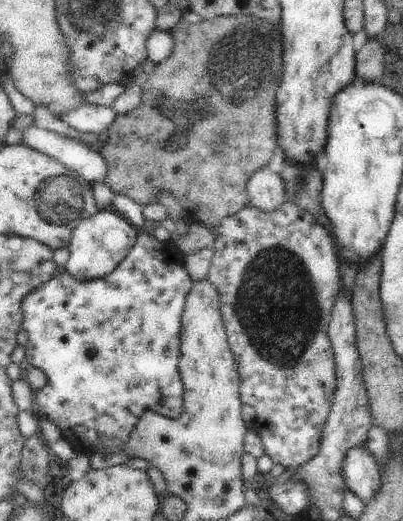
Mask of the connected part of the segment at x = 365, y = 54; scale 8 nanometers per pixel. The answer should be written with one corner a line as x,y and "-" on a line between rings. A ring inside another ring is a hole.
369,39
357,51
357,69
355,75
357,79
362,79
363,83
379,83
377,79
383,75
385,69
385,51
381,49
377,39

